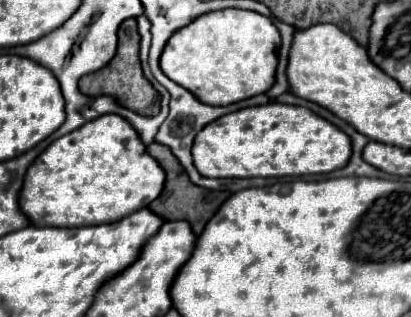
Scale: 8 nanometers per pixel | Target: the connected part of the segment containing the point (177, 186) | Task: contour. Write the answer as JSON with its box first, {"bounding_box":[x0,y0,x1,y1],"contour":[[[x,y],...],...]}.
{"bounding_box":[147,142,229,236],"contour":[[[157,142],[149,144],[147,146],[147,152],[159,162],[159,166],[163,168],[167,180],[165,180],[165,188],[161,192],[161,196],[157,200],[153,200],[149,204],[149,210],[155,212],[157,216],[165,218],[165,220],[181,220],[185,218],[189,224],[191,224],[191,230],[195,236],[199,236],[203,232],[203,226],[205,222],[219,210],[219,206],[227,200],[229,192],[209,192],[205,188],[199,188],[199,186],[193,186],[185,174],[185,170],[181,170],[181,164],[177,162],[177,158],[173,158],[171,150],[167,146],[161,146]]]}

